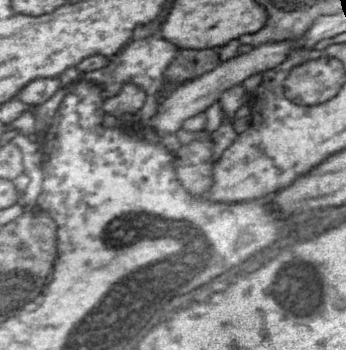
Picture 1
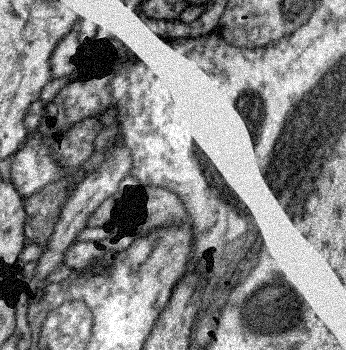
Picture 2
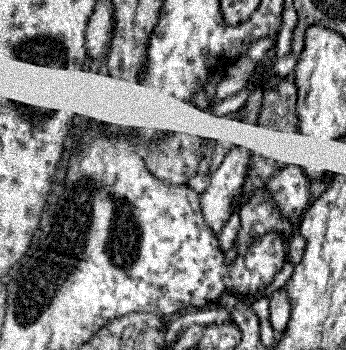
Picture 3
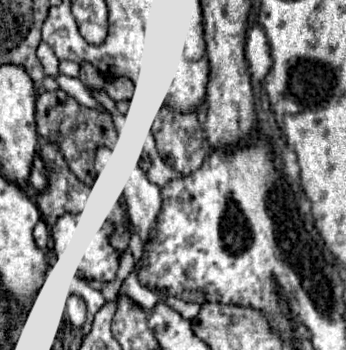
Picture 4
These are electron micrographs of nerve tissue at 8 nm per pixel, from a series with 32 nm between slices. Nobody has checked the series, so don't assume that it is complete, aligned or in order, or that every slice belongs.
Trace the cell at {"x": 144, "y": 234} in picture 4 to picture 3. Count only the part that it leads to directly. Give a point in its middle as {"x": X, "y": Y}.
{"x": 217, "y": 203}

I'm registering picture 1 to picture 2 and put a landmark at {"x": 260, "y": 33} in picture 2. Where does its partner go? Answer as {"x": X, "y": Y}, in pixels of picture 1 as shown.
{"x": 43, "y": 253}

